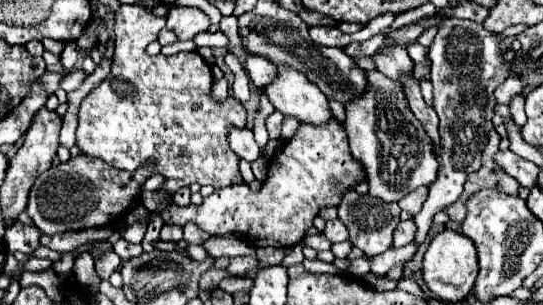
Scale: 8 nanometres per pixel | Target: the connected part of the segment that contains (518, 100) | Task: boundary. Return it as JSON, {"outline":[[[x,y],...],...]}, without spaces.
{"outline":[[[519,93],[519,95],[515,95],[515,97],[511,99],[509,111],[511,111],[513,121],[523,127],[525,121],[527,121],[527,117],[525,117],[525,95],[523,95],[523,93]]]}

